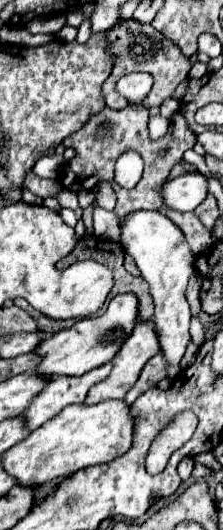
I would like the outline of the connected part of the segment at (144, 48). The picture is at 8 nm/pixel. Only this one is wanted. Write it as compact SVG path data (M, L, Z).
M128 19L126 23L122 23L122 27L116 27L114 31L108 31L108 43L110 43L110 53L116 55L114 71L112 71L110 79L104 83L104 89L102 89L104 99L106 99L110 109L114 109L114 85L118 83L120 77L124 77L128 73L134 73L134 71L150 73L154 77L154 87L146 95L144 107L154 107L154 105L160 105L164 99L172 97L176 85L188 77L190 67L192 67L190 59L184 57L172 41L168 41L162 33L154 31L154 27L148 25L148 23L138 23L134 19Z

